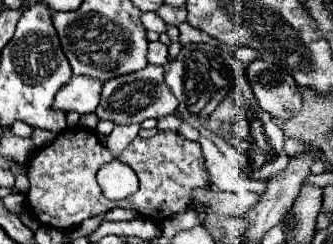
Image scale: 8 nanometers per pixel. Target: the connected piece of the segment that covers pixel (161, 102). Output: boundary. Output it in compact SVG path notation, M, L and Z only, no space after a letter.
M147 65L141 71L135 73L127 73L127 75L119 75L115 79L105 81L103 85L103 93L101 93L101 103L97 107L97 117L99 119L109 119L115 125L133 125L133 123L143 123L149 117L167 117L171 113L175 113L177 109L177 101L175 97L171 97L165 81L163 81L163 67L157 65Z

